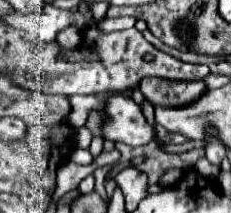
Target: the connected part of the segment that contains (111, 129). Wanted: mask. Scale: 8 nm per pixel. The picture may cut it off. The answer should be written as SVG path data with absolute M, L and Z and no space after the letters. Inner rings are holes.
M116 95L116 97L110 97L108 103L106 103L106 113L110 115L110 121L108 123L102 123L104 127L104 137L110 139L110 141L122 141L130 147L140 147L140 145L148 145L154 141L154 127L144 119L140 107L128 99L128 97L122 97L122 95Z

